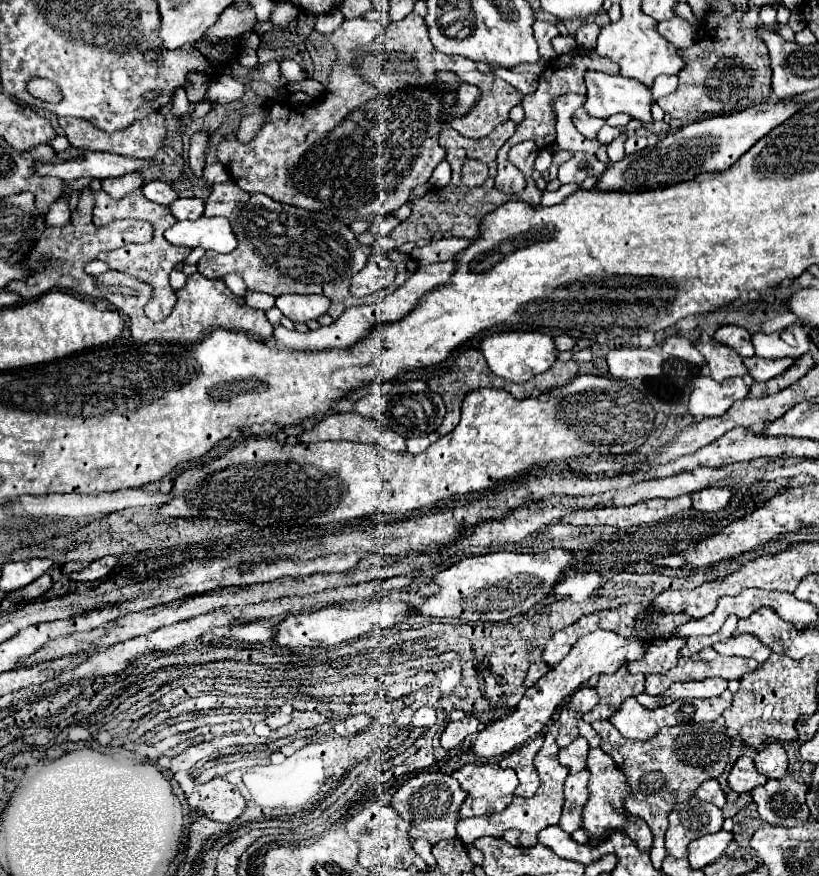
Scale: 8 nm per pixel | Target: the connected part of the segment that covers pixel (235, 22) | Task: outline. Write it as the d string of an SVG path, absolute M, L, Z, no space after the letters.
M229 5L229 9L225 9L225 13L221 13L217 23L205 33L205 39L219 41L219 39L241 37L241 35L253 31L255 21L257 19L253 17L253 9L239 11L235 5Z

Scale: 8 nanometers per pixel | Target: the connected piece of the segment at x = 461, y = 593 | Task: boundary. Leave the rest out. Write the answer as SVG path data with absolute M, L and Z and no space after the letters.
M551 549L535 555L523 553L487 553L467 557L435 575L437 591L415 609L417 615L443 619L447 613L459 613L463 623L503 623L525 613L553 591L553 583L571 565L573 555L565 549Z

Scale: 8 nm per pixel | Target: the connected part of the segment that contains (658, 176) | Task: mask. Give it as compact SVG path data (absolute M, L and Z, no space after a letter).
M795 101L759 103L731 115L721 115L721 117L711 117L709 121L691 123L685 129L679 129L677 133L671 133L665 139L657 141L655 145L645 147L645 151L631 153L623 161L609 165L597 189L623 191L623 193L651 191L651 189L663 189L681 181L689 181L701 173L725 171L735 161L739 161L739 157L747 153L761 137L765 137L777 125L781 125L791 115L795 115L801 107L803 103L795 103Z

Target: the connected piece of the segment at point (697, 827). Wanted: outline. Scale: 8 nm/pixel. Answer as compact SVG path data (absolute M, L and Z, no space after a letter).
M691 797L689 801L683 801L683 803L677 803L673 807L673 811L669 813L669 829L667 829L667 835L665 835L665 849L667 849L667 855L671 857L685 857L687 853L687 845L697 839L697 837L703 837L707 833L717 833L723 825L723 815L721 815L721 809L715 807L713 803L709 801L701 801L697 797Z

